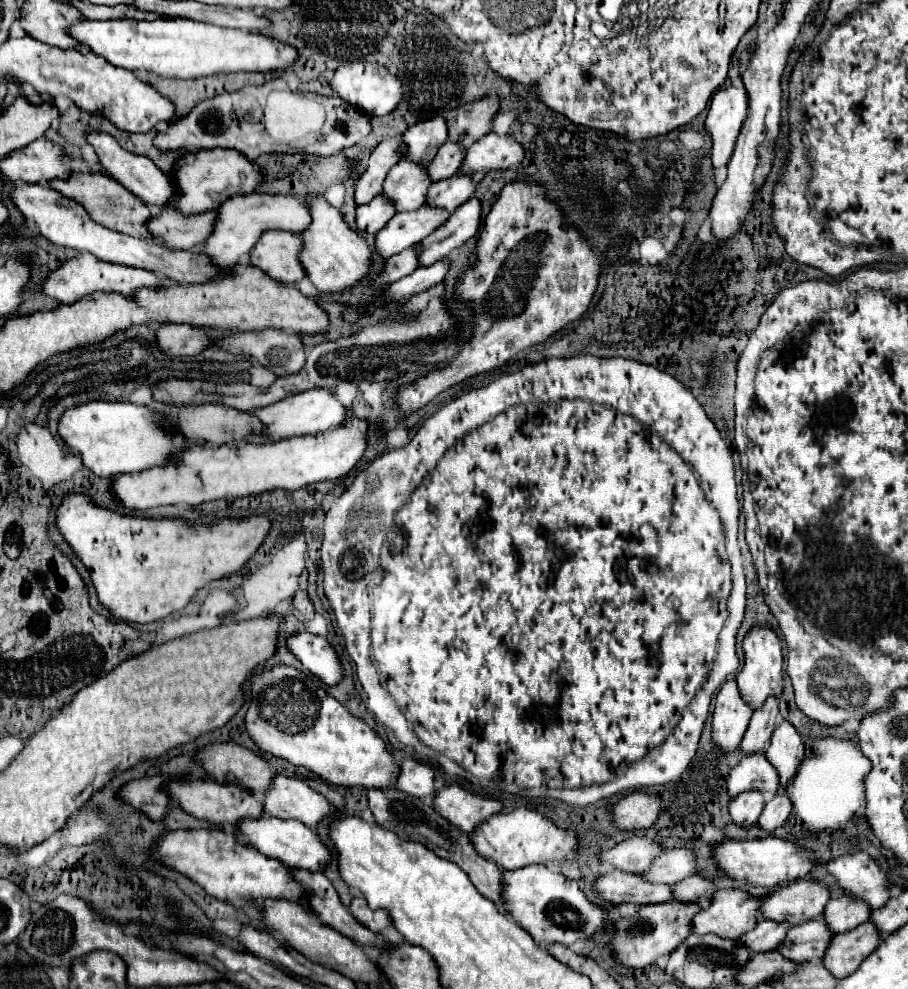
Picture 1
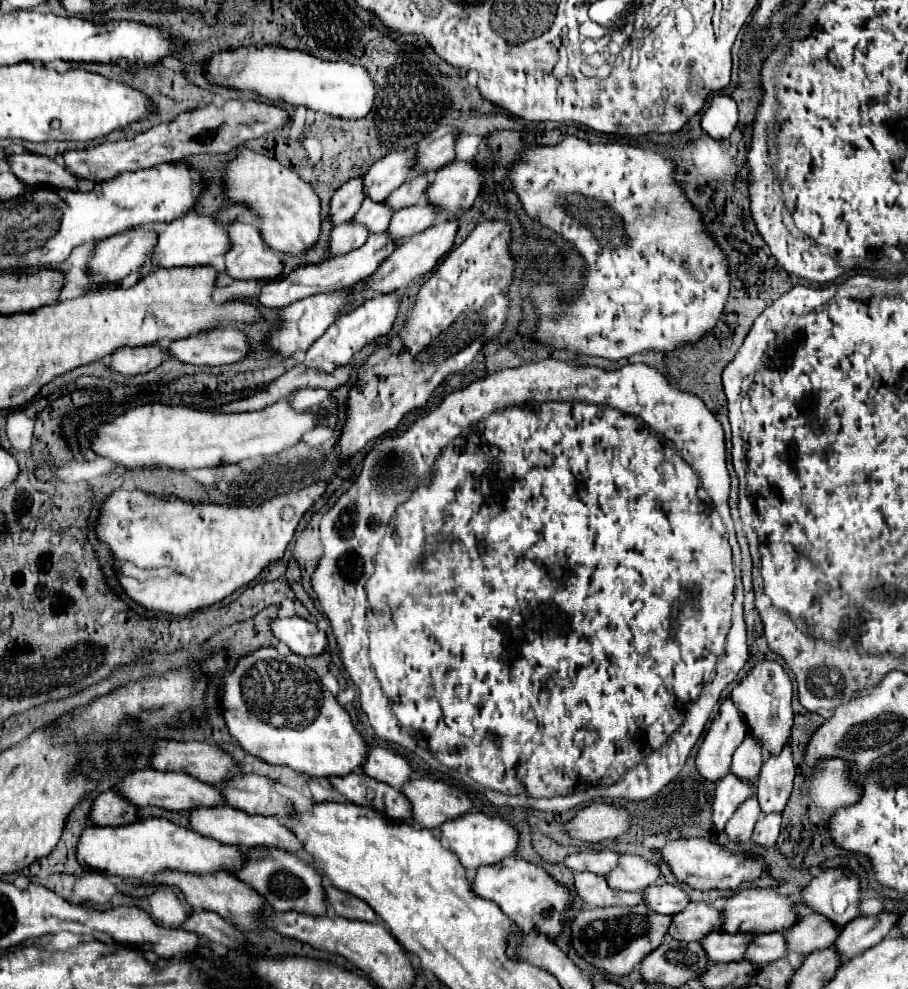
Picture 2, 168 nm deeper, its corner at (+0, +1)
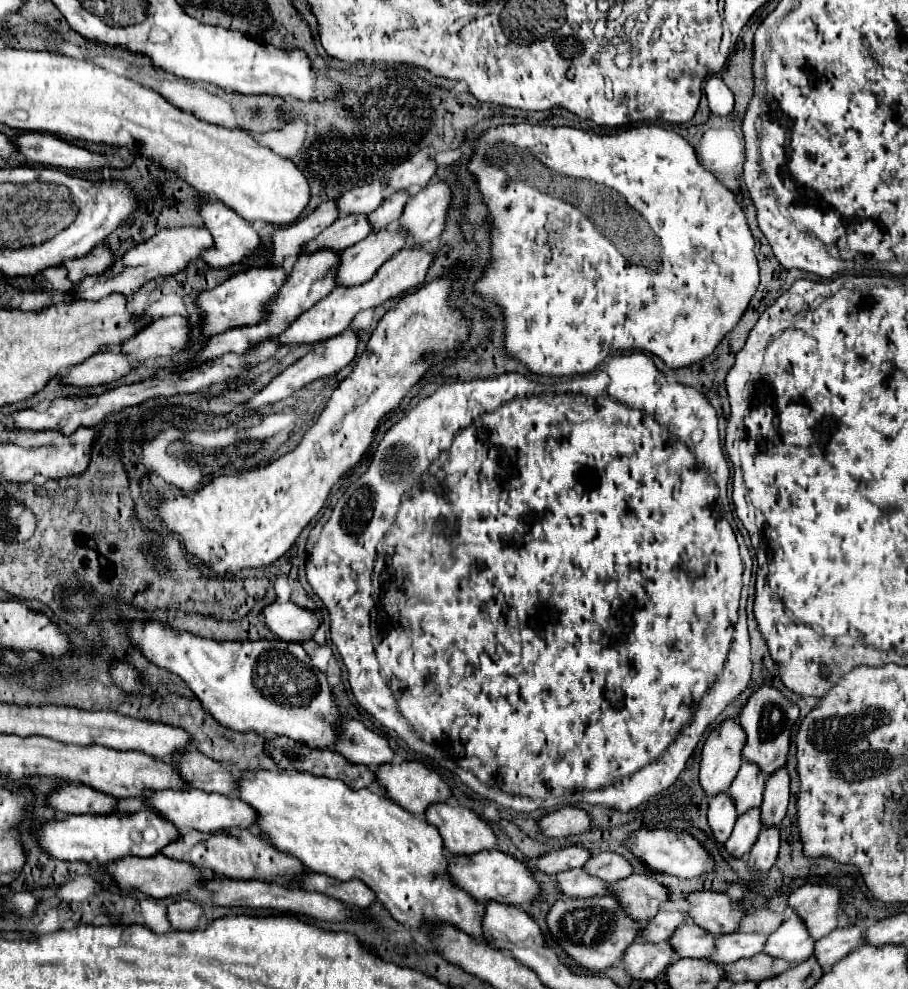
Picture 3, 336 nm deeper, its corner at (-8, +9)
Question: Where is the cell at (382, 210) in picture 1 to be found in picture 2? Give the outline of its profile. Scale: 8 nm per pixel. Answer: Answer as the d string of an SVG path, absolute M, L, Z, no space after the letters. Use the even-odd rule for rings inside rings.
M346 221L342 225L336 225L332 229L332 239L330 239L330 249L332 253L348 253L352 249L358 249L366 239L370 231L358 223L358 221Z

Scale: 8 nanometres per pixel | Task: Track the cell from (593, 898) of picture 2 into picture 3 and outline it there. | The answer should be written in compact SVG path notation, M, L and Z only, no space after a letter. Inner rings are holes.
M582 869L564 871L556 875L556 885L562 897L580 899L580 897L596 897L606 895L606 883L602 879L594 879L592 875L586 875Z

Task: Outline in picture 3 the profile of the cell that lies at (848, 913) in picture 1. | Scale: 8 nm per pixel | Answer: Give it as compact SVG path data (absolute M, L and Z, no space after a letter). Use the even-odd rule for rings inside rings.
M792 915L768 937L762 953L788 963L802 963L812 955L812 947L814 941L806 935L806 927L802 927L798 915Z

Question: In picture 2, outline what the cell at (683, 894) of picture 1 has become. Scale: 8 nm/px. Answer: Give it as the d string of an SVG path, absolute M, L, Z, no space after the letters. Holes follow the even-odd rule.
M664 883L660 887L654 885L646 889L646 903L662 915L676 915L690 903L690 897L678 885Z

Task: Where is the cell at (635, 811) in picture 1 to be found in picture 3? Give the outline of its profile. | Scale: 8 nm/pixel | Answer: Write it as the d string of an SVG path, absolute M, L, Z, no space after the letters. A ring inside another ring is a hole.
M564 807L554 813L544 815L538 821L538 831L544 837L568 837L568 835L578 835L586 833L592 827L592 821L586 811L578 807Z

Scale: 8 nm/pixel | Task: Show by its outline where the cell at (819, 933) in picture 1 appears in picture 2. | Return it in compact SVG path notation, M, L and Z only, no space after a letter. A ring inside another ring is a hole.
M762 933L750 943L746 951L746 959L754 963L756 967L762 967L766 963L772 963L776 959L782 959L788 955L788 941L784 933Z

